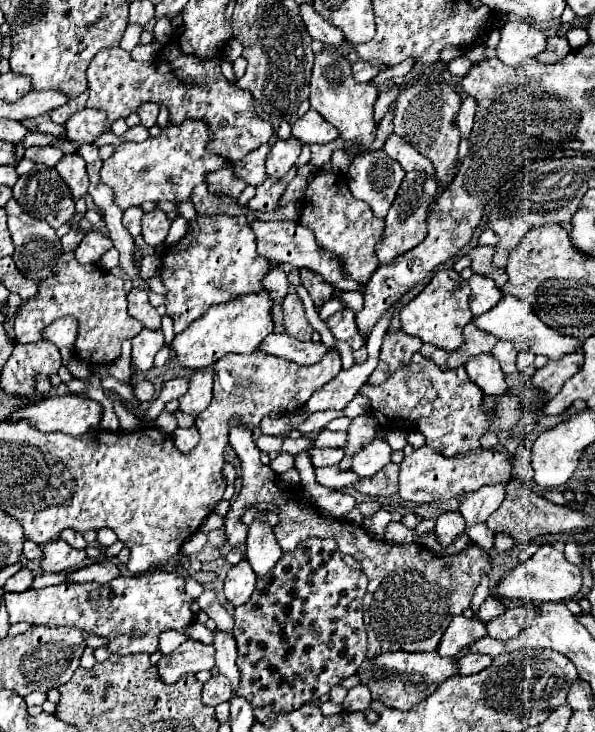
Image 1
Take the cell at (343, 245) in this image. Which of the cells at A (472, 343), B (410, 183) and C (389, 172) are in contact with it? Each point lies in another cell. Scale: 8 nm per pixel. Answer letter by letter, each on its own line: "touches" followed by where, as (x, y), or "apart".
A: apart
B: touches (379, 242)
C: touches (361, 199)

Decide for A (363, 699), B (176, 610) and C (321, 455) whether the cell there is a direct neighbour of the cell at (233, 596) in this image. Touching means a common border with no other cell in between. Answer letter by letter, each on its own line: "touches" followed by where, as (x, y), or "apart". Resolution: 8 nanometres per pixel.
A: apart
B: apart
C: apart

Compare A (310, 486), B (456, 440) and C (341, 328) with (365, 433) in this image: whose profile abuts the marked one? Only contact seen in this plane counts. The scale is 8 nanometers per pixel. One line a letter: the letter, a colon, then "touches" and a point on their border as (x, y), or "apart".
A: apart
B: touches (375, 418)
C: apart

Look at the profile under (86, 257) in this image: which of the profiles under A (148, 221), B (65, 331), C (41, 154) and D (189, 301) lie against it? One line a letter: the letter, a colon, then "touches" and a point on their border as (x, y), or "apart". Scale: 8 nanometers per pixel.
A: apart
B: apart
C: apart
D: apart

